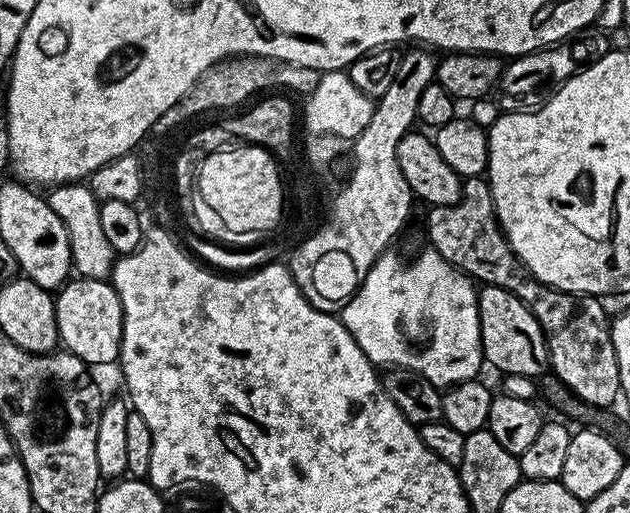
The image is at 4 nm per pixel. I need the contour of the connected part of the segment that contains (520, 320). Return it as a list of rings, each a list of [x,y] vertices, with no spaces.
[[[485,285],[478,290],[477,308],[481,322],[481,354],[497,373],[531,375],[540,377],[549,367],[549,350],[545,334],[529,306],[518,295],[507,289]]]

